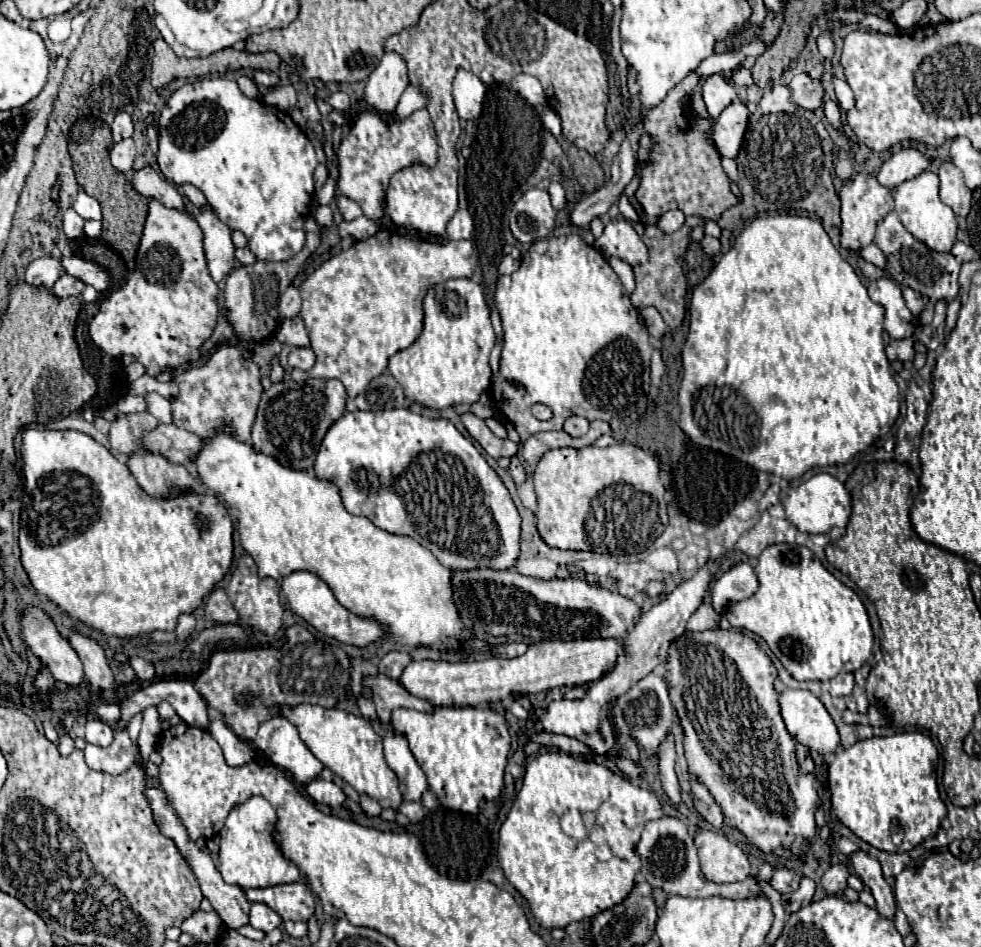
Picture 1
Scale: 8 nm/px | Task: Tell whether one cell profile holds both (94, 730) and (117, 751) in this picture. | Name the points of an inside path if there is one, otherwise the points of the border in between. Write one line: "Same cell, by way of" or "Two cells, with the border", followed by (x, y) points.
Two cells, with the border (87, 743), (92, 743), (93, 745), (98, 745), (102, 748), (107, 748), (113, 742), (114, 732)

